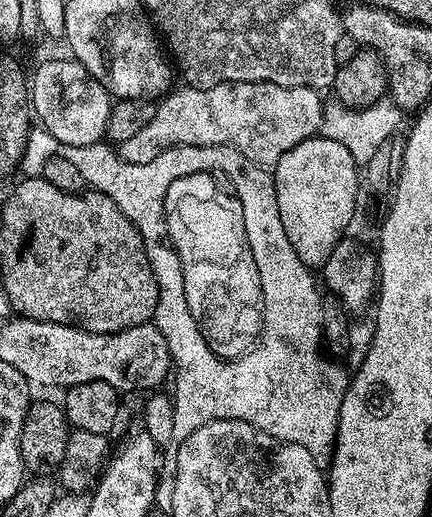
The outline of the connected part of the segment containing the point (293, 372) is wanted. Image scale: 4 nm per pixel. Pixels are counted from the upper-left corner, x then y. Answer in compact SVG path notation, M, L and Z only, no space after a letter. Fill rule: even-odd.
M102 140L90 146L64 147L63 157L75 164L81 173L82 183L90 182L96 193L115 200L123 216L137 225L145 242L145 251L151 260L151 268L157 274L157 287L161 290L155 325L163 340L167 340L170 357L175 363L171 390L181 390L181 386L185 386L185 390L193 390L193 394L185 394L189 402L173 402L173 406L189 406L189 410L193 410L193 418L189 418L189 422L181 418L181 410L174 410L173 442L179 444L187 440L191 432L208 422L218 422L222 414L241 414L241 410L249 414L251 404L253 410L265 410L265 414L257 414L257 422L261 422L263 432L278 442L307 448L319 464L324 463L332 455L337 440L339 412L350 375L345 374L343 367L332 366L317 351L323 346L320 324L323 298L321 294L317 295L317 286L309 275L312 274L310 267L299 260L295 248L291 248L291 240L287 240L287 232L283 232L272 173L264 166L256 166L247 156L229 146L176 146L155 156L155 160L148 164L131 164L122 162L120 153L108 141ZM192 171L215 172L223 178L223 192L241 210L246 247L251 248L255 256L255 268L265 297L263 321L267 344L263 375L253 386L261 389L261 402L257 402L257 394L244 389L235 392L235 386L229 386L219 378L219 372L229 376L229 366L211 364L191 318L185 312L179 312L189 306L183 294L186 289L185 265L175 239L167 234L167 228L163 228L162 201L170 183ZM171 310L177 310L177 316L173 314L171 318Z

